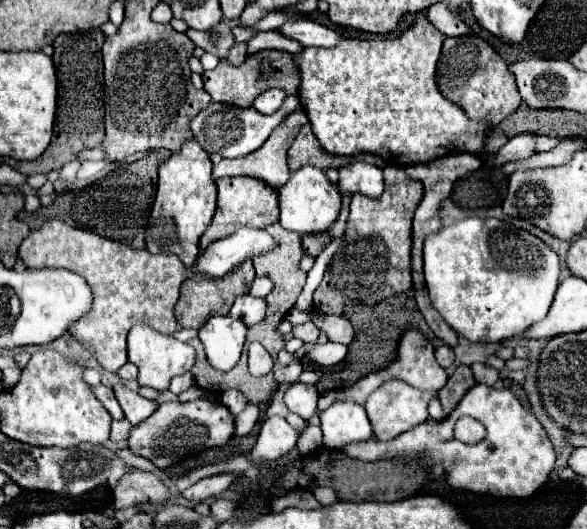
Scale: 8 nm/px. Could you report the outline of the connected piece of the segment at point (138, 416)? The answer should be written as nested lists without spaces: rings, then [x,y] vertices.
[[[116,384],[116,386],[114,386],[114,394],[116,394],[116,398],[118,398],[118,402],[120,402],[126,418],[128,418],[132,424],[142,422],[144,418],[148,418],[148,416],[158,408],[156,402],[142,398],[138,392],[126,388],[124,384]]]

